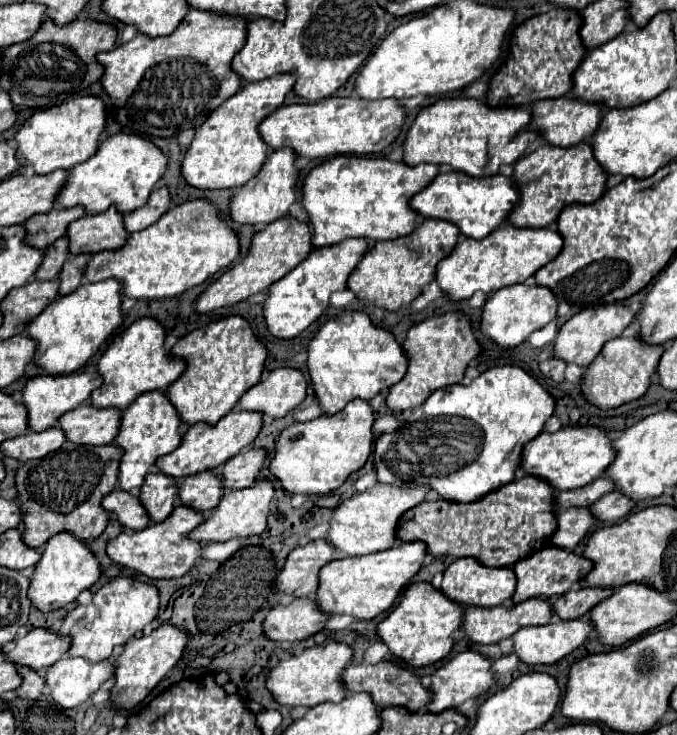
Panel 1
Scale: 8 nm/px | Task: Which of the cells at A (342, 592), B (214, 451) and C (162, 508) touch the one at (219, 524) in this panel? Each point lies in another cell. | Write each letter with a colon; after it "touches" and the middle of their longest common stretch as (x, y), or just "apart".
A: apart
B: apart
C: apart

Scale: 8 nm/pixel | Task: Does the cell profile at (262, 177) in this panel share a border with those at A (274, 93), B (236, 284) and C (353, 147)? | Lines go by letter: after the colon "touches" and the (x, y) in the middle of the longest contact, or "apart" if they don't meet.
A: touches (255, 172)
B: touches (272, 221)
C: touches (285, 148)

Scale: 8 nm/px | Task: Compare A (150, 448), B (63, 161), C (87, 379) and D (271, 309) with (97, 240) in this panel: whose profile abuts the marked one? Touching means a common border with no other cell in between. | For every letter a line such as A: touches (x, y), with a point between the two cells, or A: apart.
A: apart
B: apart
C: apart
D: apart

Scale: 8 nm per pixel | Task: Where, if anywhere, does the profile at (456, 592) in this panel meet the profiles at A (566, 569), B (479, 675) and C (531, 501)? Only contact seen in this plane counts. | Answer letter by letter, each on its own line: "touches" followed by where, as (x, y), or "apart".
A: touches (516, 584)
B: apart
C: touches (480, 563)

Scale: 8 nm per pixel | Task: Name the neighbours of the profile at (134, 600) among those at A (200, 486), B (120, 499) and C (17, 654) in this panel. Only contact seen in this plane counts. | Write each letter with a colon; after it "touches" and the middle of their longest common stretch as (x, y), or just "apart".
A: apart
B: apart
C: touches (64, 637)

